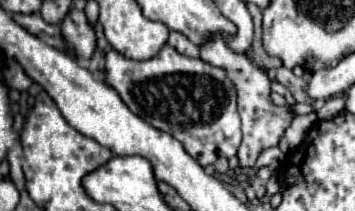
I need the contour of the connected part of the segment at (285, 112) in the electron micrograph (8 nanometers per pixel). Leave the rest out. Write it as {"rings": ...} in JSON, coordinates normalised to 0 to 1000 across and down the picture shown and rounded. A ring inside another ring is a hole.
{"rings":[[[600,161],[583,171],[583,190],[561,218],[561,256],[566,256],[566,284],[589,294],[594,313],[628,322],[639,341],[639,370],[656,389],[656,408],[668,427],[668,512],[673,512],[679,616],[685,616],[685,673],[673,692],[668,739],[673,739],[679,787],[713,787],[724,739],[741,711],[786,682],[786,654],[797,645],[803,607],[820,588],[831,540],[808,502],[775,502],[758,474],[758,389],[763,379],[752,370],[752,351],[741,332],[730,332],[724,313],[713,313],[707,284],[690,275],[685,256],[645,237],[617,171],[600,171]]]}

